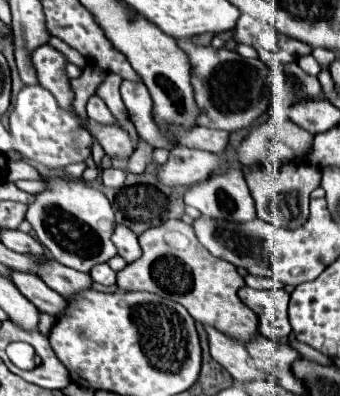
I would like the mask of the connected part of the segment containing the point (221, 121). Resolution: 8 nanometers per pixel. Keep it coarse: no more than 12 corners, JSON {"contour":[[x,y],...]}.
{"contour":[[178,40],[198,126],[234,132],[270,108],[270,70]]}

